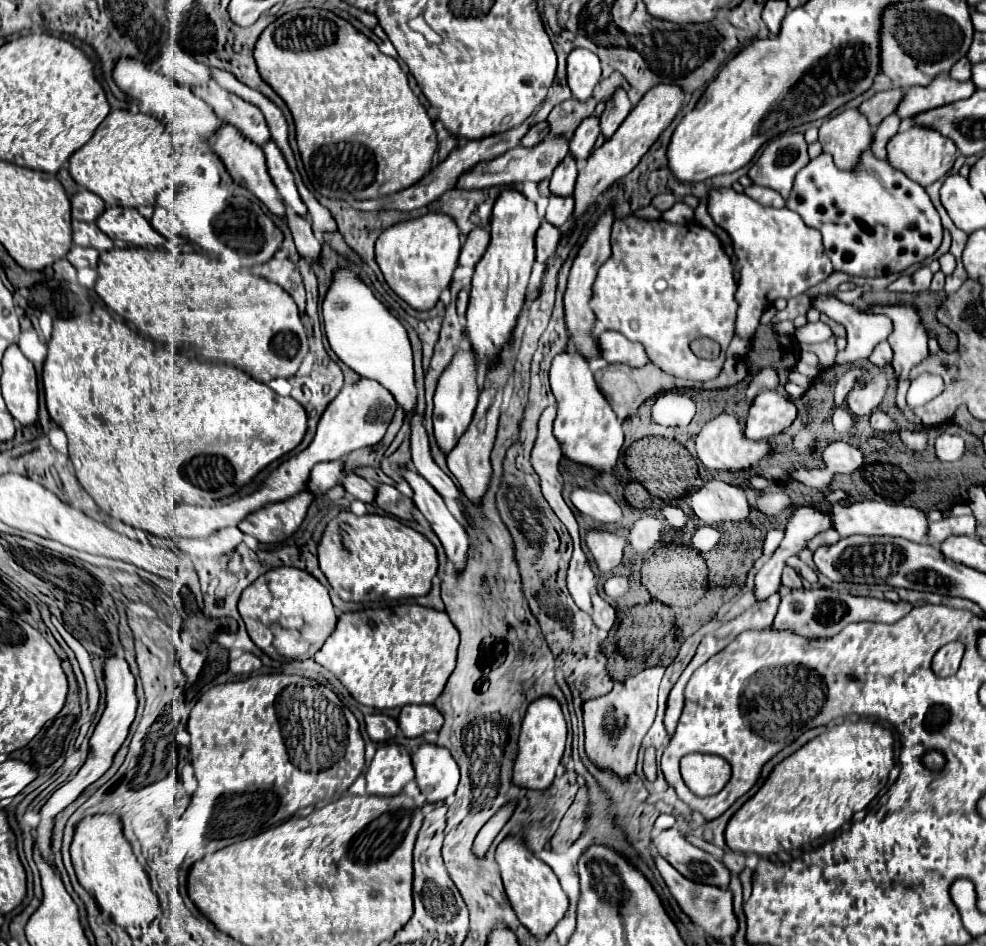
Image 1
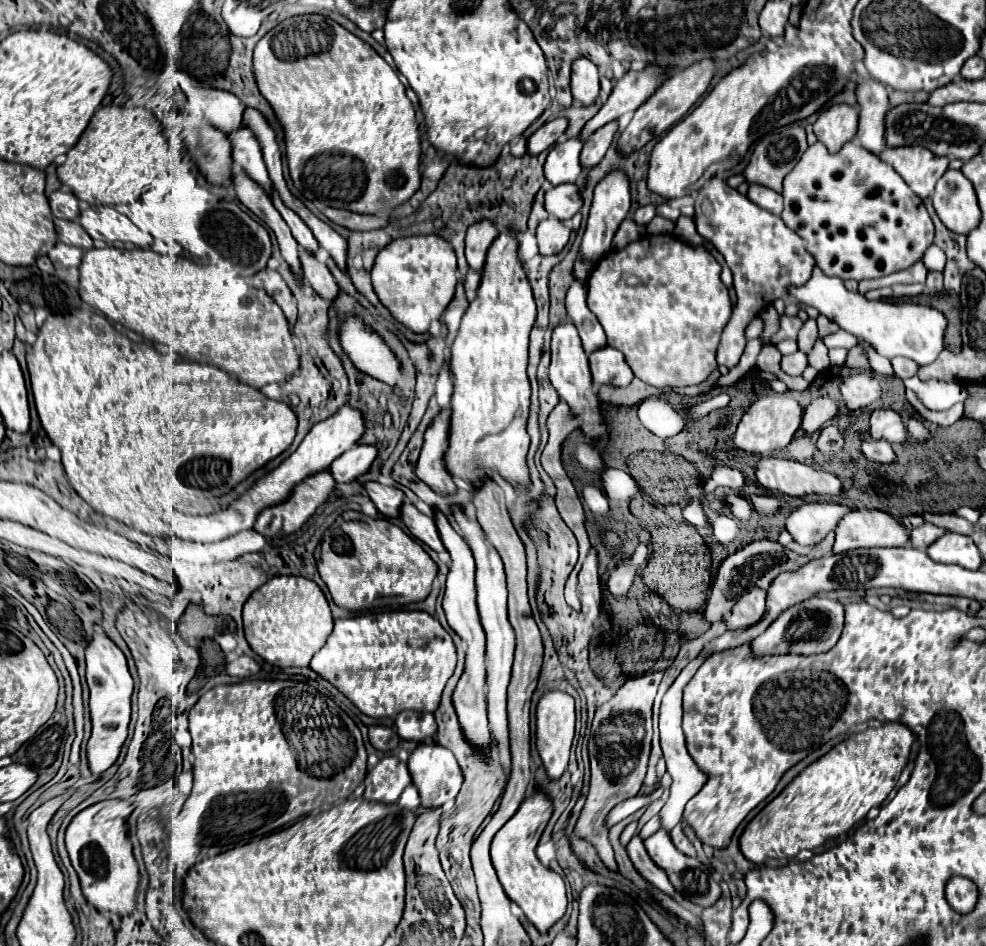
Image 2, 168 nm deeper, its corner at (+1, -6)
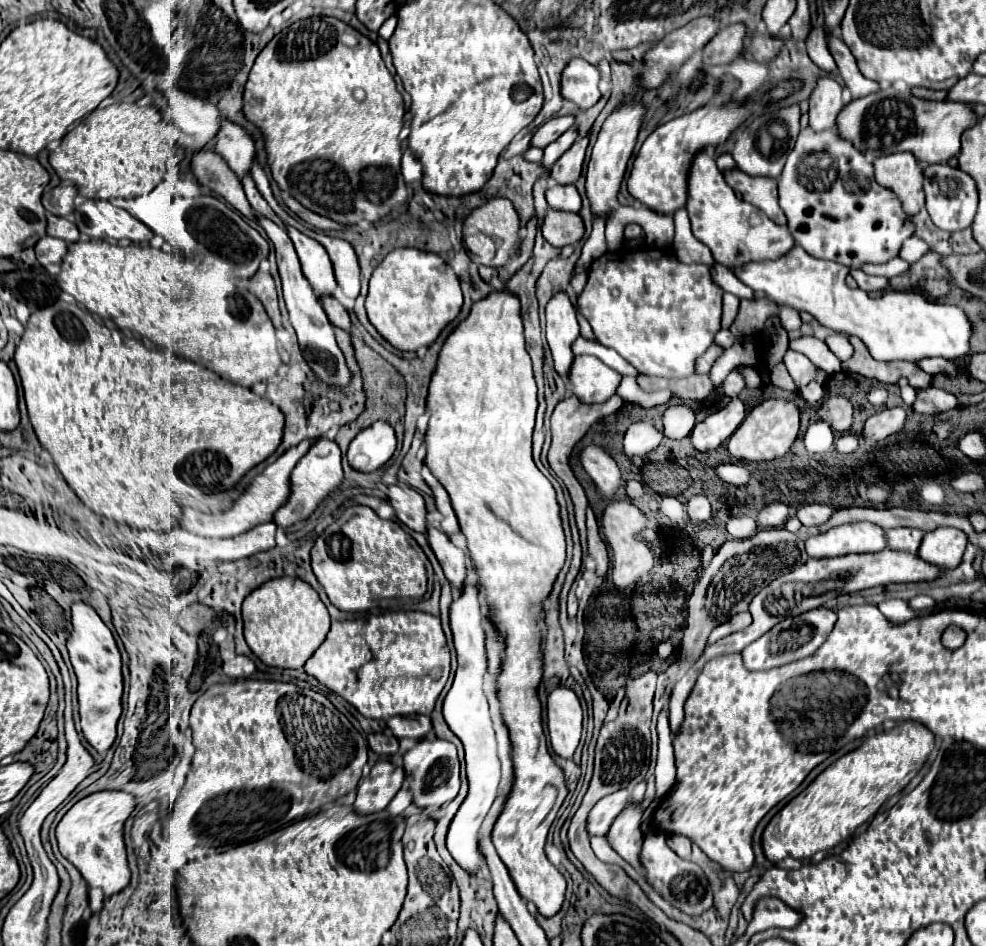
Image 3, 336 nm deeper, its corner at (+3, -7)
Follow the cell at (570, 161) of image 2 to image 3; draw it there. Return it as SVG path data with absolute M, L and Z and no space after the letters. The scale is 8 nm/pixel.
M572 126L572 128L568 128L558 140L554 140L552 144L548 144L546 146L546 150L544 150L544 158L542 158L542 164L544 164L544 168L550 172L550 166L554 166L554 162L574 144L574 140L576 140L576 136L578 136L578 132L576 132L576 126Z

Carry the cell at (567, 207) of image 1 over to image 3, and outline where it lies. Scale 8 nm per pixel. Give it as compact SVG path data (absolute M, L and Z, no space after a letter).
M558 184L554 188L546 190L546 200L550 204L550 208L554 210L562 210L562 212L580 212L580 194L576 190L574 184Z

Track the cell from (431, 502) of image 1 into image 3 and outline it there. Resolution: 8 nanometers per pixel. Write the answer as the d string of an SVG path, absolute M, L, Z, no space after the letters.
M466 582L462 586L462 594L450 604L450 630L454 636L454 646L458 654L458 670L454 676L454 684L444 698L444 720L450 730L460 738L466 752L466 774L468 774L468 796L466 802L456 812L450 830L448 830L448 852L452 858L466 870L478 872L482 862L482 854L478 852L478 832L480 826L496 798L500 784L500 760L496 754L496 738L494 726L488 710L488 700L482 688L486 674L486 648L484 648L484 630L482 630L482 612L478 604L478 584Z

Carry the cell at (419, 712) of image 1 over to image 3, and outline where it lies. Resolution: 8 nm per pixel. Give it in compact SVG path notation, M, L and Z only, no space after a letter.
M394 716L388 720L388 728L396 738L422 740L432 730L432 722L428 716Z

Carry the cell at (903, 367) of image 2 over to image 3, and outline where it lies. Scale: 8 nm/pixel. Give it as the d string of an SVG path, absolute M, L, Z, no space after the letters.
M922 358L918 362L914 362L920 370L924 370L926 374L938 374L938 372L948 372L948 374L956 374L956 366L950 360L944 358Z

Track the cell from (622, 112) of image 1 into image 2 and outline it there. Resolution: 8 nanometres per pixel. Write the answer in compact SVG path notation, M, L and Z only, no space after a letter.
M612 121L612 123L606 123L604 127L600 127L598 131L594 131L592 137L588 137L584 141L584 147L582 147L582 153L580 153L580 165L584 169L592 169L600 163L606 149L610 147L616 131L618 131L618 123Z

